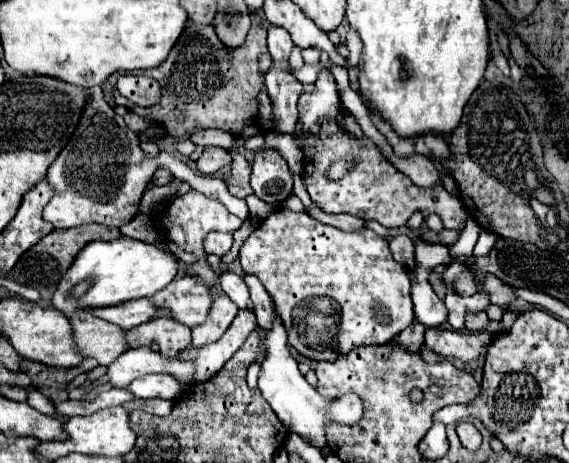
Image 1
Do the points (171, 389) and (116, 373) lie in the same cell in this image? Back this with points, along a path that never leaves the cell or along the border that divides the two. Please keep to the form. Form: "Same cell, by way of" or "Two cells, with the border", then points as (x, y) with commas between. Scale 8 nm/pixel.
Two cells, with the border (128, 389), (129, 384), (133, 380), (149, 374), (170, 374), (179, 380)

